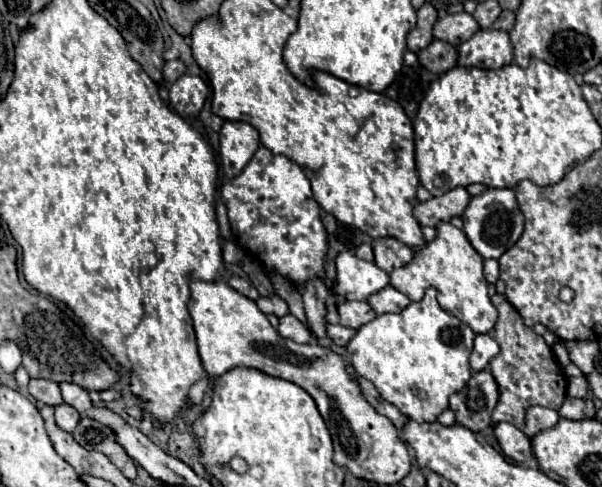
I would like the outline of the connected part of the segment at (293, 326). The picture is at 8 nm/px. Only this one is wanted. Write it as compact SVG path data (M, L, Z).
M284 315L280 319L280 325L278 325L278 333L286 339L292 339L296 343L308 343L310 341L310 331L306 325L302 325L294 315Z

